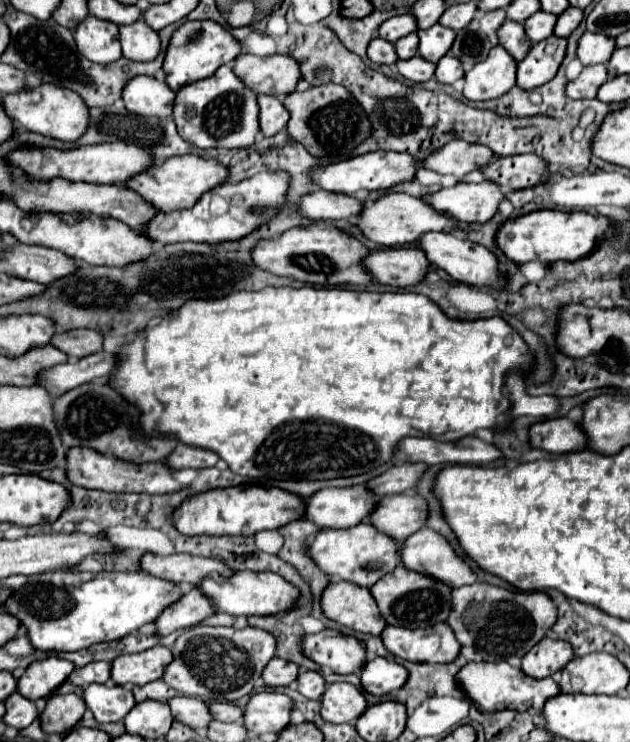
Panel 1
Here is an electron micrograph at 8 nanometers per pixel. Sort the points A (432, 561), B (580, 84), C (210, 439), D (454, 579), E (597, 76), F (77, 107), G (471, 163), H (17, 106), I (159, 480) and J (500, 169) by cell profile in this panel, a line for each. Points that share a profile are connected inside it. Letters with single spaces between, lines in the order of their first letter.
A D
B E
C
F H
G
I
J

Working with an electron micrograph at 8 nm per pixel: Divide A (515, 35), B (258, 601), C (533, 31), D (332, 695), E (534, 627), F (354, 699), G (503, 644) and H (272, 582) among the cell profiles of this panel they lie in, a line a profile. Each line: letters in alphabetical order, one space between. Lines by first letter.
A
B H
C
D F
E G

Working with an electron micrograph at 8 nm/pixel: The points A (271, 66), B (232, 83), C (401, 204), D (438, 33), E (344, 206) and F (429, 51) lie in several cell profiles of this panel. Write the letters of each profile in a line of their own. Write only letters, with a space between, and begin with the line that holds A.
A
B
C
D F
E

